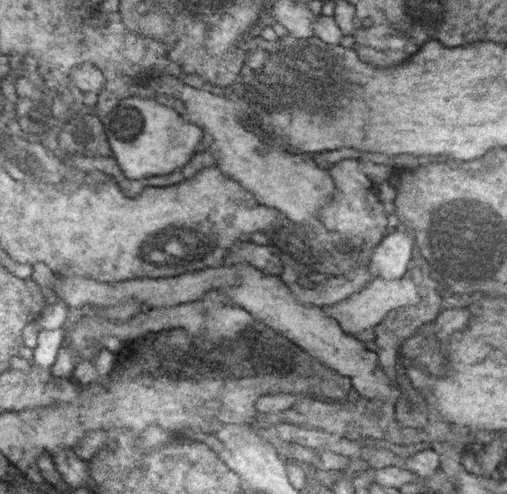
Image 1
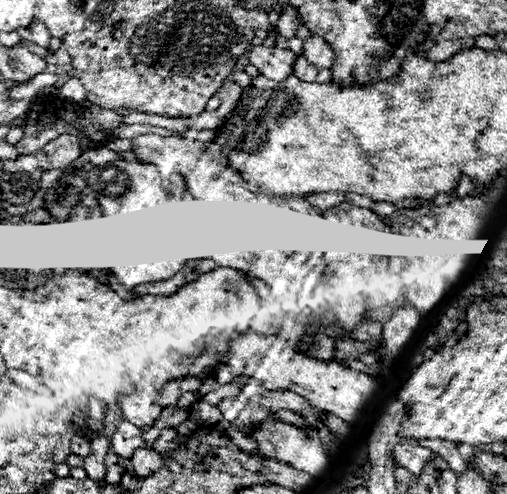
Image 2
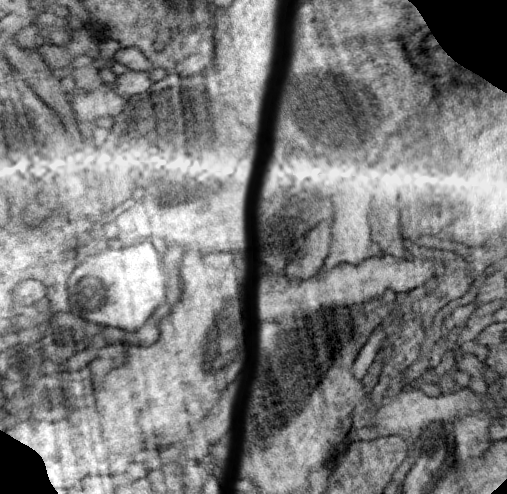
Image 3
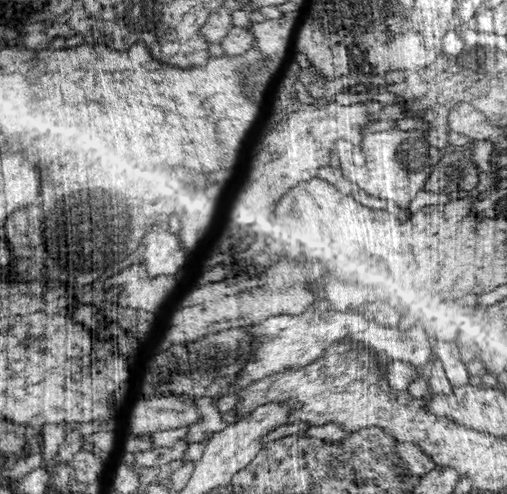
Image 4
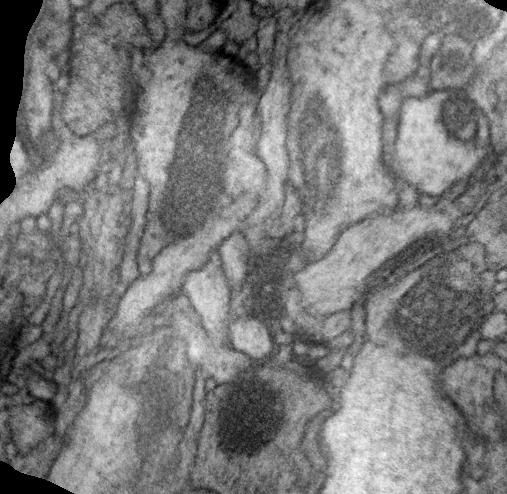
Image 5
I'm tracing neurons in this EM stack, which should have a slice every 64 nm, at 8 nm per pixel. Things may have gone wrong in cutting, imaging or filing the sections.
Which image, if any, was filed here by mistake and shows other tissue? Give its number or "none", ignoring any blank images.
none

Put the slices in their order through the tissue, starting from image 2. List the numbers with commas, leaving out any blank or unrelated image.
2, 4, 1, 3, 5

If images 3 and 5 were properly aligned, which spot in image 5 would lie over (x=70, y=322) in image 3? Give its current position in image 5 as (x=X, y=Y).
(x=458, y=79)

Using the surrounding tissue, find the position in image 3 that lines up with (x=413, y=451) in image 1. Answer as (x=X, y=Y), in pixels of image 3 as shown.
(x=477, y=288)

